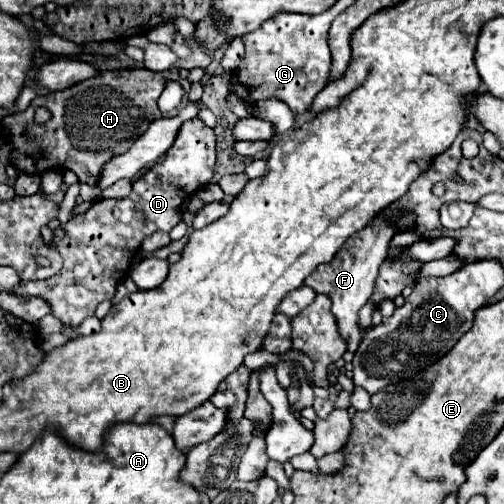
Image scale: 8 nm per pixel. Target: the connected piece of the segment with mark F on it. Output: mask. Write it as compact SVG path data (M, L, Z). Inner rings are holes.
M373 219L367 227L363 227L361 231L357 231L355 235L351 235L343 247L335 253L335 257L329 263L319 265L313 275L309 275L305 279L305 283L315 291L315 293L325 293L331 301L331 313L335 315L337 327L341 337L347 341L347 351L355 353L359 343L361 343L361 325L359 325L359 309L371 299L373 289L375 289L375 281L379 275L379 265L387 259L387 249L389 249L389 241L397 231L391 229L391 223L387 221L379 221Z

